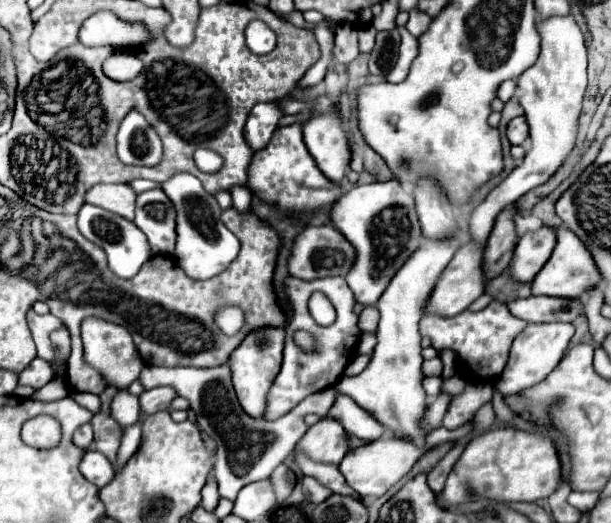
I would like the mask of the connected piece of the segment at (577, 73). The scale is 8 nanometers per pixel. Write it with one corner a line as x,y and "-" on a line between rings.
550,17
538,23
538,31
542,37
540,57
516,79
516,97
524,109
530,127
530,149
524,161
474,209
470,217
470,235
474,241
486,241
496,215
508,205
512,205
518,197
526,195
530,189
544,185
560,169
560,165
566,161
566,157
576,145
578,117
582,111
582,97
588,83
584,37
572,17

